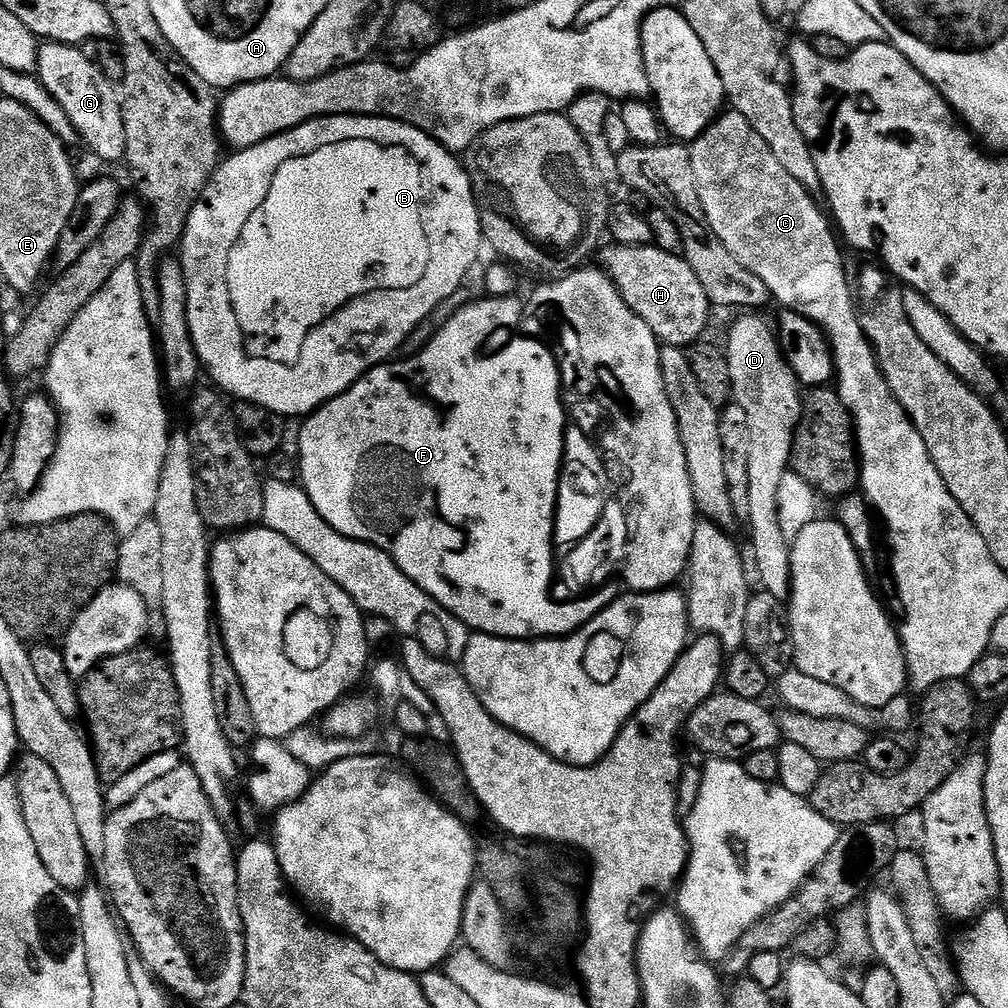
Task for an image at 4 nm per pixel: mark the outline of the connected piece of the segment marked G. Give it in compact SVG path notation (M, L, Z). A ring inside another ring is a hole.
M40 44L35 75L48 93L66 110L66 118L76 127L76 135L88 143L88 148L100 160L123 161L126 154L126 130L122 122L121 97L104 77L96 61L82 54L79 46L72 44Z

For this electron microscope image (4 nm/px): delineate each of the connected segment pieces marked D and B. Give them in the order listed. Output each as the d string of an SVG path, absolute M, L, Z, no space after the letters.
M740 314L728 332L726 351L730 362L730 382L734 402L746 410L750 418L750 514L746 524L752 527L752 560L756 563L756 572L760 575L759 587L774 594L781 602L789 599L792 590L792 553L790 542L778 526L778 485L788 471L792 462L792 443L796 437L796 428L800 425L800 416L804 412L802 385L797 380L788 360L780 348L777 329L764 314Z
M323 116L317 120L306 122L294 130L278 134L266 142L258 142L258 146L250 146L249 148L233 151L231 155L232 157L229 160L227 157L210 178L204 195L198 198L198 202L193 206L192 212L188 215L188 221L186 222L186 230L184 231L184 239L182 241L182 253L184 252L182 263L184 266L184 277L186 278L186 290L188 291L190 334L194 338L194 346L198 350L201 369L206 373L206 376L209 376L213 380L214 383L212 384L221 393L227 394L226 392L229 392L230 395L237 396L235 398L237 401L246 404L257 404L285 418L291 418L291 416L307 418L326 402L330 402L334 398L341 396L346 390L350 390L350 386L357 384L370 369L377 368L380 364L391 361L397 355L395 352L397 351L399 353L403 349L408 335L439 304L446 302L446 298L450 298L450 294L454 294L467 281L464 279L467 278L468 271L475 266L476 259L480 256L480 244L482 248L480 215L478 214L476 199L472 193L472 183L468 177L467 167L461 161L459 164L456 161L459 159L453 153L449 152L448 149L443 148L433 136L427 136L422 130L418 130L414 126L403 124L400 120L391 120L385 116Z

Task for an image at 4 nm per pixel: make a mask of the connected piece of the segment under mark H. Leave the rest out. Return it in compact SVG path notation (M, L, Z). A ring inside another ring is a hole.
M609 243L599 249L599 256L599 267L608 273L626 306L650 326L657 340L687 349L703 337L700 335L708 328L710 305L702 282L698 282L698 274L694 274L683 255L675 256L655 246L643 248Z

